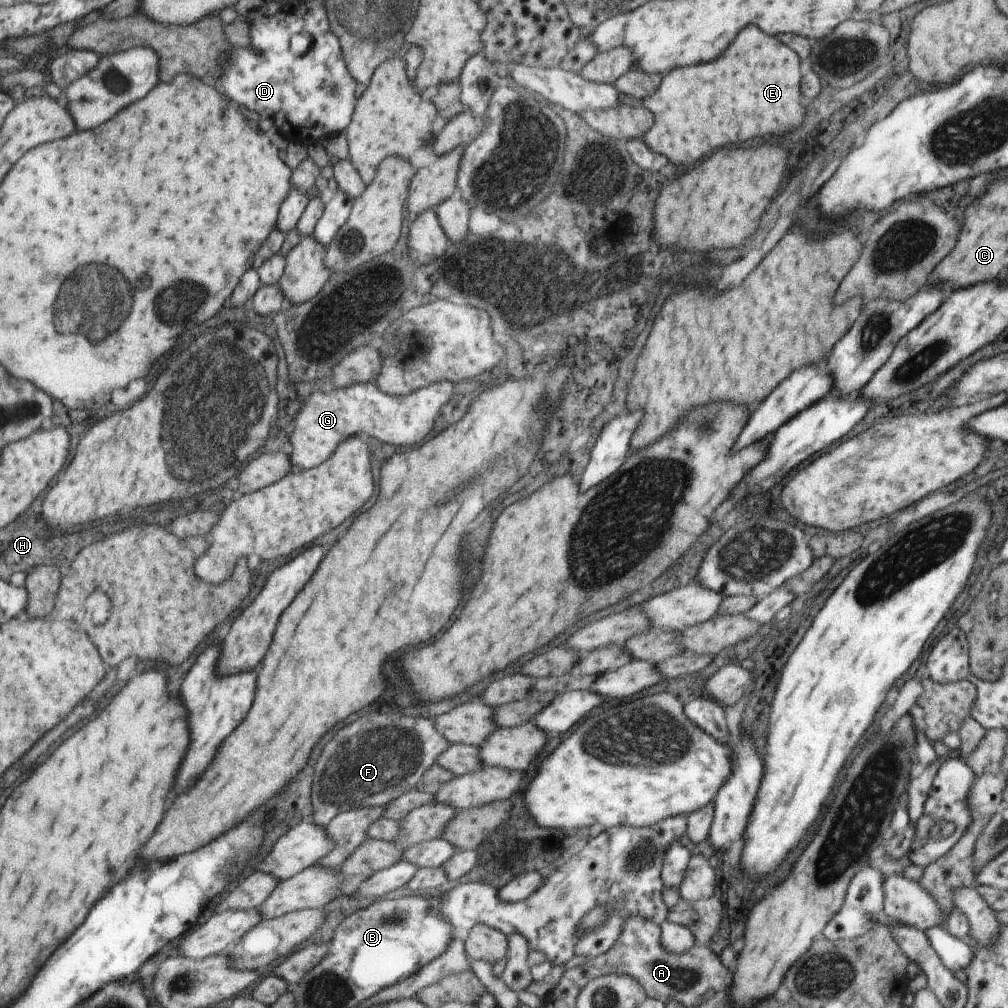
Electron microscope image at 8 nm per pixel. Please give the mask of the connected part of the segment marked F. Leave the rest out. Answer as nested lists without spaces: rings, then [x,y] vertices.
[[[374,712],[344,726],[324,746],[318,774],[314,774],[314,822],[325,828],[341,812],[386,805],[416,788],[422,775],[450,744],[428,718]]]

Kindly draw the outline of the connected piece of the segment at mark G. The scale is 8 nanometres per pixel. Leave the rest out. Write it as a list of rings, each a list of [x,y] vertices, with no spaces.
[[[358,382],[346,388],[335,388],[333,391],[324,392],[317,391],[310,394],[308,402],[304,402],[302,410],[298,410],[298,416],[294,420],[294,428],[288,432],[286,440],[292,445],[292,452],[288,454],[290,462],[294,466],[302,467],[302,469],[312,469],[320,466],[322,462],[326,462],[334,450],[338,448],[340,442],[348,440],[351,435],[366,434],[372,436],[373,441],[376,438],[384,440],[386,444],[392,446],[416,446],[420,444],[434,428],[434,418],[440,414],[442,406],[448,404],[448,400],[452,398],[454,392],[454,384],[452,382],[438,382],[438,384],[430,384],[426,388],[417,389],[411,394],[405,396],[390,395],[381,392],[376,384],[368,382]]]

